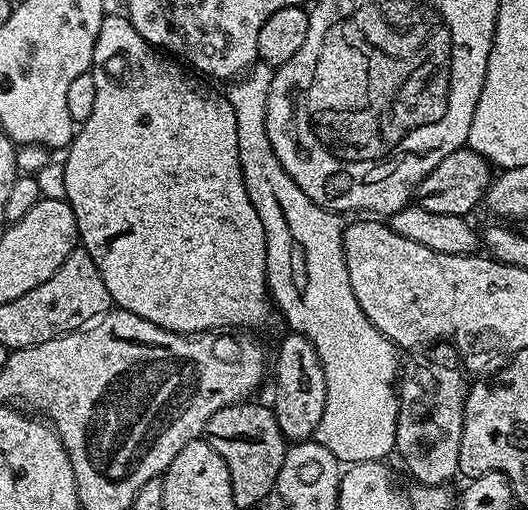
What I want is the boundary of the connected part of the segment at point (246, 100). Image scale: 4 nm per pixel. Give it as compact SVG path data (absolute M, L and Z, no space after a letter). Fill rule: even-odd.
M266 63L252 64L243 77L237 78L227 88L226 94L234 109L238 125L238 161L242 165L242 177L246 193L250 193L250 205L258 209L262 229L266 233L266 273L268 293L277 312L284 314L291 330L305 335L318 353L322 373L326 377L326 409L322 421L318 421L314 439L330 449L341 464L351 465L387 460L396 451L396 422L399 415L398 365L396 369L396 344L390 342L362 313L354 289L350 289L350 277L346 273L344 256L345 220L335 211L327 211L322 205L310 201L302 189L282 169L282 161L270 145L266 129L266 105L274 71Z

